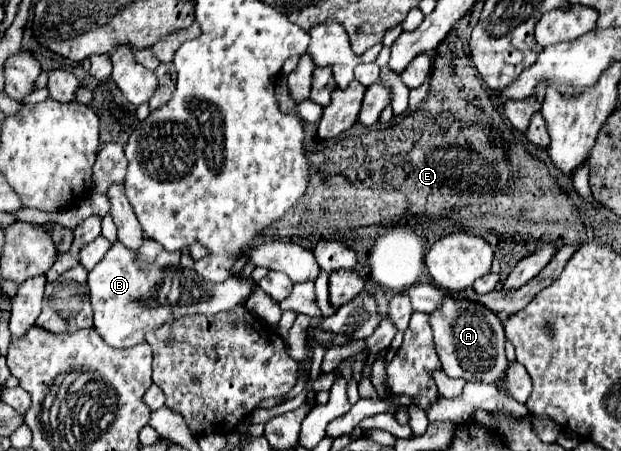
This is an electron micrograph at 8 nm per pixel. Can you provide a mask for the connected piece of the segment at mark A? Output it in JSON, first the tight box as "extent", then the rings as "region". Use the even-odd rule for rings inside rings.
{"extent":[431,299,507,383],"region":[[[445,299],[437,311],[431,313],[431,327],[435,335],[435,349],[443,371],[453,379],[495,383],[507,371],[505,331],[499,317],[485,305],[465,299]]]}

